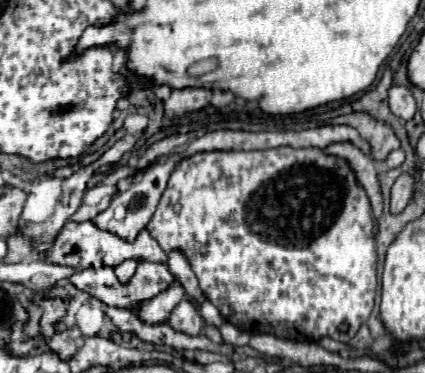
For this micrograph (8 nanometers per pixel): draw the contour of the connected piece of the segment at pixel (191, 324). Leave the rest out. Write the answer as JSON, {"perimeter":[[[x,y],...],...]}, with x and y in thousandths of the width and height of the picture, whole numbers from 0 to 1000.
{"perimeter":[[[428,807],[405,850],[395,855],[395,871],[409,882],[409,887],[424,887],[424,893],[438,893],[438,898],[471,898],[475,893],[475,855],[471,855],[471,839],[461,834],[461,823],[447,812],[447,807]]]}

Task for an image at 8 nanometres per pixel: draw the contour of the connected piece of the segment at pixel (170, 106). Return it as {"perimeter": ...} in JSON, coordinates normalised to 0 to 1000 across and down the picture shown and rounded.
{"perimeter":[[[438,233],[438,239],[405,239],[395,271],[386,271],[391,314],[428,308],[433,298],[466,298],[494,276],[499,244],[480,233]]]}

